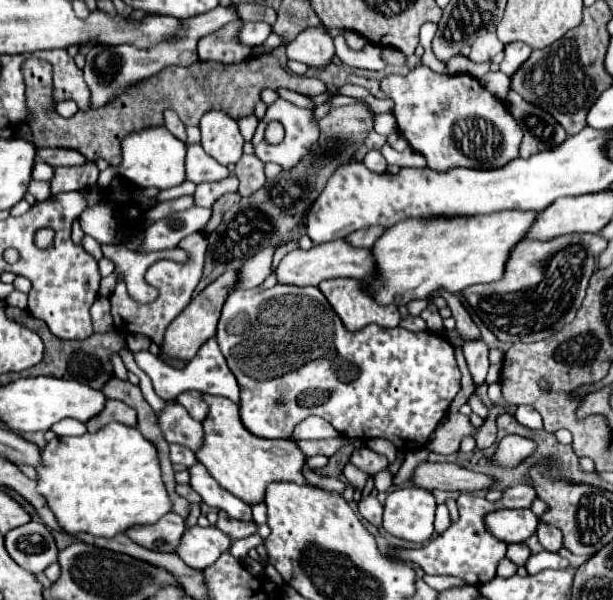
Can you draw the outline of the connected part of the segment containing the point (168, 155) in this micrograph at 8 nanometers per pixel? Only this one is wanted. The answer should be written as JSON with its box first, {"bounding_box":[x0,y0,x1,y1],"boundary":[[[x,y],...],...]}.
{"bounding_box":[97,126,186,190],"boundary":[[[164,126],[152,128],[152,130],[142,130],[142,132],[136,132],[136,134],[130,134],[128,138],[124,138],[122,164],[116,170],[110,166],[100,172],[97,184],[103,189],[108,188],[111,179],[116,173],[119,173],[128,182],[132,182],[134,186],[140,186],[140,188],[148,188],[148,186],[154,186],[158,190],[174,188],[186,180],[184,156],[186,156],[186,144],[180,142],[178,138],[174,138]]]}

